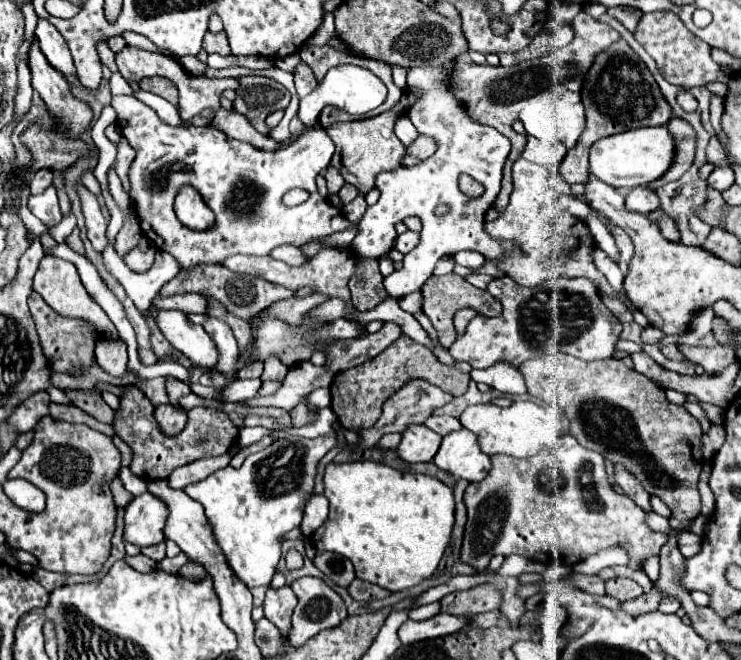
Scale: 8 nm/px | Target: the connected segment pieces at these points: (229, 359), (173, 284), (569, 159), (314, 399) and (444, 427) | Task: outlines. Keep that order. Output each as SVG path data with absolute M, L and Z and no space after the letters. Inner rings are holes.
M206 315L206 321L202 323L206 333L214 339L218 351L222 351L222 375L236 377L234 375L234 359L238 357L238 345L234 339L232 329L218 317Z
M196 265L194 269L190 269L188 273L178 273L172 281L168 281L160 295L174 295L174 293L186 293L186 291L192 291L192 293L208 293L210 297L218 299L230 313L250 321L254 319L256 315L260 315L264 309L268 309L272 303L280 301L280 299L290 299L296 295L296 291L292 289L286 289L282 285L274 285L270 281L264 281L264 279L258 279L258 277L248 277L248 275L238 275L238 273L232 273L230 269L222 267L222 265Z
M618 39L616 43L612 43L608 49L600 51L594 57L594 63L590 67L590 71L584 77L582 83L582 103L586 109L586 127L576 143L574 149L570 149L560 165L560 175L564 177L564 181L572 183L588 183L590 177L590 169L588 169L588 151L590 147L608 135L616 135L622 131L630 131L630 129L638 129L638 127L650 127L650 125L666 125L668 119L672 119L672 107L668 105L668 101L664 99L656 79L652 77L652 73L648 71L646 63L628 47L628 43L624 39Z
M316 389L308 395L308 411L320 411L324 407L330 407L330 391L328 389Z
M430 415L430 417L426 419L426 427L432 429L432 431L436 431L438 435L444 437L444 435L448 435L448 433L452 433L452 431L458 431L462 425L460 425L458 419L448 417L448 415L442 415L442 417Z

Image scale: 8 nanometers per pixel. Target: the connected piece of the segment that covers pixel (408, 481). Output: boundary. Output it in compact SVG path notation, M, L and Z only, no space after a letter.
M376 461L328 463L324 471L324 497L330 501L330 515L322 525L316 549L348 557L358 579L380 585L388 591L404 591L436 571L454 527L454 493L436 477L402 473Z

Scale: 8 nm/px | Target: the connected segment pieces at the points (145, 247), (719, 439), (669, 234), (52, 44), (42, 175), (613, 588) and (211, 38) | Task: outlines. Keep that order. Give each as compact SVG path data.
M142 237L140 243L138 243L138 247L132 249L132 251L124 257L124 263L126 263L132 271L136 271L136 273L144 273L144 271L148 271L152 263L154 263L156 251L158 251L158 249L156 249L146 237Z
M712 425L710 429L702 436L702 455L704 459L712 459L716 455L716 451L722 447L724 443L724 427L722 425Z
M656 209L654 213L650 213L648 219L660 225L660 231L662 231L662 235L664 235L666 239L670 239L670 241L680 241L680 231L678 231L676 223L674 223L662 209Z
M38 19L36 39L38 39L40 51L44 53L44 57L48 59L48 63L56 71L60 71L64 77L76 75L70 49L66 47L66 41L62 39L62 35L58 35L58 31L56 31L56 27L52 23L46 23L44 19Z
M40 169L34 173L34 177L30 179L30 191L32 193L42 193L46 187L52 185L52 171L50 169Z
M614 577L614 579L608 579L608 581L606 581L606 595L616 597L620 603L630 601L630 599L636 599L636 597L640 597L642 593L644 593L642 587L640 587L636 581L632 581L632 579Z
M208 33L208 35L204 37L204 49L206 49L208 53L230 55L230 47L228 47L228 43L226 43L226 35L224 35L224 33L218 33L218 35Z

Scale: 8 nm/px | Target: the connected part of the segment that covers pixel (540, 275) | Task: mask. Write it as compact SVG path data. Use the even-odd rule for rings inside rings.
M522 157L514 161L514 191L510 195L510 203L496 221L486 223L486 231L496 239L514 239L518 243L518 251L510 259L496 261L496 265L524 287L534 287L534 283L542 283L542 279L550 279L554 275L588 277L590 281L598 283L600 293L616 295L606 277L594 267L594 239L588 227L568 211L564 211L556 201L556 195L560 193L564 183L558 179L548 179L548 171L542 171L544 169L540 165L528 163ZM578 249L580 257L576 257Z

